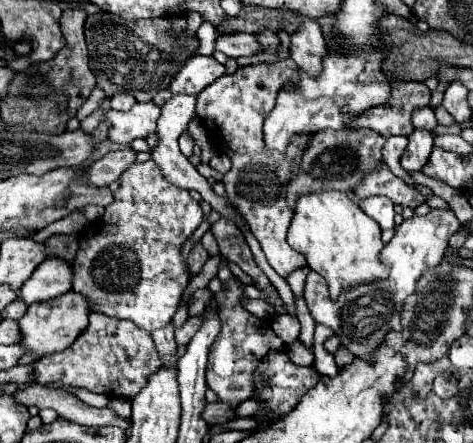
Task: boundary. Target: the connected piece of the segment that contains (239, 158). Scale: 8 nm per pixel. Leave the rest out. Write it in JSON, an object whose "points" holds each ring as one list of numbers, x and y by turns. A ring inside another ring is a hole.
{"points":[[291,58,277,60,273,64,243,66,235,74,217,78,197,94,197,116,203,120,209,136,219,140,221,150,233,162,231,170,223,178,229,200,241,210,253,236,261,244,267,262,281,278,287,278,291,272,307,266,305,256,287,244,287,230,293,218,293,210,285,204,285,188,287,178,291,178,291,174,297,170,291,166,291,160,295,158,299,166,303,146,307,146,309,138,295,138,295,142,291,142,287,148,287,154,275,154,263,150,261,126,269,110,275,106,277,92,283,88,283,84,295,80,295,70,299,68,295,62,291,62]]}

